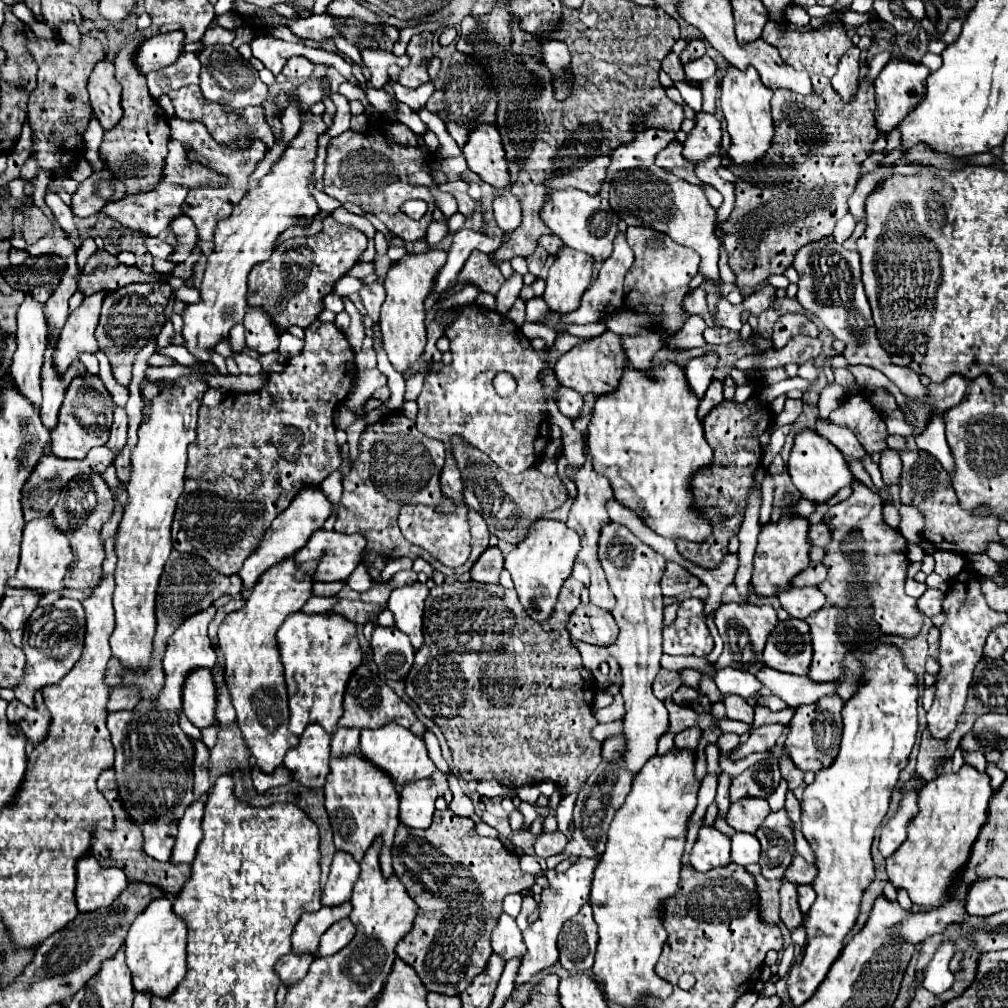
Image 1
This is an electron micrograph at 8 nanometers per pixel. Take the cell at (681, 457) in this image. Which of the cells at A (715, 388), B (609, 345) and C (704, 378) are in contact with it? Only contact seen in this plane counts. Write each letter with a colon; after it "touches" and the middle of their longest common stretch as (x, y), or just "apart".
A: touches (696, 412)
B: touches (618, 385)
C: touches (688, 387)

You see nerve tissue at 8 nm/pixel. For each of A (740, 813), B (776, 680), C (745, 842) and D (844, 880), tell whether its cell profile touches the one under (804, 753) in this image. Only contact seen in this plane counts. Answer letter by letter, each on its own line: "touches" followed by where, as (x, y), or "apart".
A: apart
B: touches (816, 701)
C: apart
D: touches (839, 744)

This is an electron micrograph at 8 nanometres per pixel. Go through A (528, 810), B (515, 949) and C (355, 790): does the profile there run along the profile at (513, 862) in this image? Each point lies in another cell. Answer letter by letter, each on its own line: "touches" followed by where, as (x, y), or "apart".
A: apart
B: touches (491, 932)
C: touches (391, 856)

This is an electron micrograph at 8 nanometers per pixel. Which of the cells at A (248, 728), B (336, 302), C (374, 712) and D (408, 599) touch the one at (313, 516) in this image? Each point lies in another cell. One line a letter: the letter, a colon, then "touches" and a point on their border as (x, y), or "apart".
A: touches (269, 567)
B: apart
C: apart
D: apart

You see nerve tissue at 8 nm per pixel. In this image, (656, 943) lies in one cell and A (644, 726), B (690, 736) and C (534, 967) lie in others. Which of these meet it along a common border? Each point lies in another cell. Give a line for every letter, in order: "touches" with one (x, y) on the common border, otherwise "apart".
A: touches (644, 763)
B: touches (686, 747)
C: touches (592, 879)

